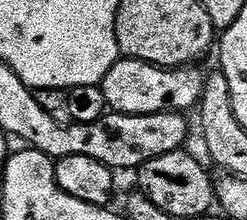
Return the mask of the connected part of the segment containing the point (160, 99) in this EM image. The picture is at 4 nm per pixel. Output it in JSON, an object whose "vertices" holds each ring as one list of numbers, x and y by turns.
{"vertices":[[121,57,101,80,99,88,108,110,119,115,146,115,160,111,189,113,197,102,202,102,201,94,205,91,205,79,197,69,193,65,166,69]]}

